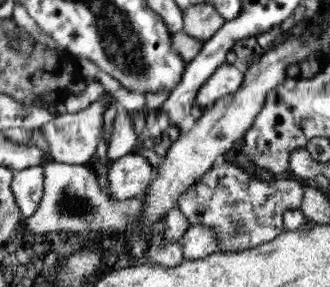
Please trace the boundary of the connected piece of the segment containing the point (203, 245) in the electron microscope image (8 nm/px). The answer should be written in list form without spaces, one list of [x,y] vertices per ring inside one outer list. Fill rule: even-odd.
[[[190,225],[178,243],[184,260],[206,260],[216,252],[215,237],[206,226]]]

